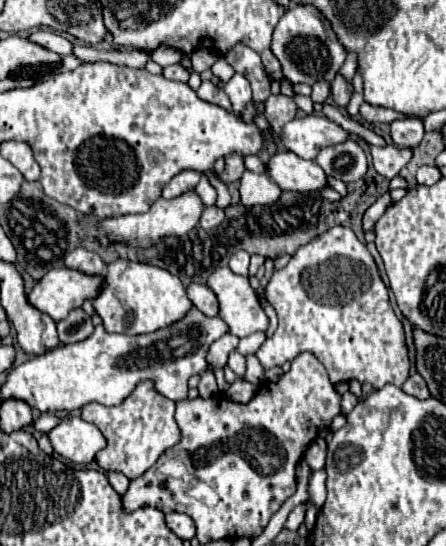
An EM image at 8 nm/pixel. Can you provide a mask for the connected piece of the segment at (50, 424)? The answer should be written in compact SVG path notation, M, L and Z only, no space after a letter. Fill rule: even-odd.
M42 414L42 416L34 422L34 428L46 434L46 432L54 430L58 424L60 424L60 416L56 416L56 414Z

